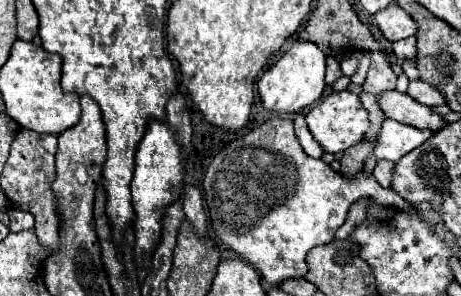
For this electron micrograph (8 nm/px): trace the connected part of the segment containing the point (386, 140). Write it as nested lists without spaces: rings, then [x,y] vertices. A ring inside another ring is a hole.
[[[385,124],[373,148],[375,160],[389,160],[399,162],[407,152],[421,146],[427,138],[431,138],[429,130],[419,130],[407,124]]]

